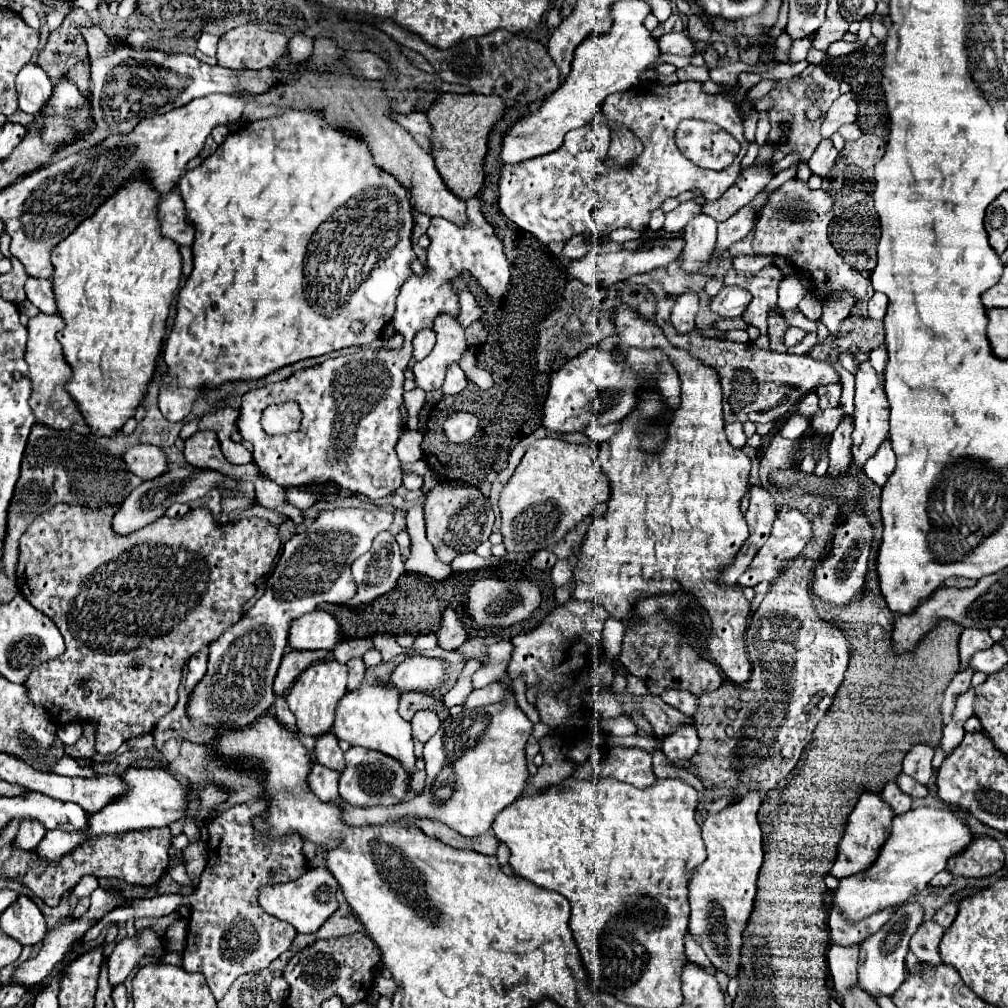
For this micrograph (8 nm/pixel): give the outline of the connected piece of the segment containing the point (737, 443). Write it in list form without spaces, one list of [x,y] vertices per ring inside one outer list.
[[[728,423],[728,425],[724,427],[724,431],[726,431],[726,437],[728,437],[728,441],[730,441],[732,447],[742,449],[742,447],[746,445],[746,435],[744,435],[744,431],[742,431],[742,425]]]

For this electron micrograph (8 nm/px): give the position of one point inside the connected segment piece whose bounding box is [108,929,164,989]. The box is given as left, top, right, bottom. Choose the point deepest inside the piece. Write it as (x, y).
(128, 952)

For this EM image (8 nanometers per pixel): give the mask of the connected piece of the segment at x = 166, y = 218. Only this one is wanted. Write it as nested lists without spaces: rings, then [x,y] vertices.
[[[176,191],[166,193],[158,203],[158,221],[160,221],[160,233],[168,239],[172,239],[178,245],[192,245],[194,241],[194,229],[188,225],[186,209],[182,203],[182,197]]]

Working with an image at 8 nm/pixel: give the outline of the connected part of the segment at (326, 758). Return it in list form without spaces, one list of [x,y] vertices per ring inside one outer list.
[[[326,733],[326,735],[318,737],[314,751],[316,751],[316,757],[318,757],[320,765],[324,765],[328,769],[334,769],[338,773],[344,771],[344,753],[338,747],[338,739],[332,733]]]

